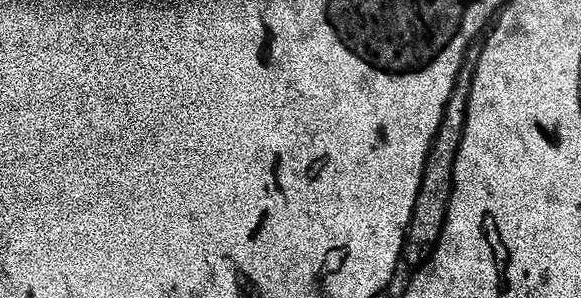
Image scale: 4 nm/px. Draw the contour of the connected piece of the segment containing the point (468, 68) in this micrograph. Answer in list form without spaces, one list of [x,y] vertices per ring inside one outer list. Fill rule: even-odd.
[[[472,49],[463,60],[461,73],[457,73],[457,81],[453,93],[449,97],[449,105],[445,105],[445,113],[441,117],[441,125],[435,134],[433,145],[429,149],[429,157],[425,161],[425,169],[421,177],[421,189],[417,193],[417,205],[413,205],[413,217],[409,221],[407,240],[403,246],[402,262],[418,269],[426,263],[427,258],[435,252],[441,233],[447,220],[447,203],[455,188],[455,166],[457,153],[461,149],[461,141],[465,137],[465,125],[469,113],[471,90],[475,80],[475,70],[479,64],[479,51]]]

